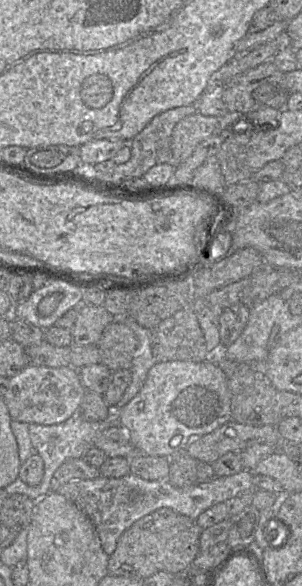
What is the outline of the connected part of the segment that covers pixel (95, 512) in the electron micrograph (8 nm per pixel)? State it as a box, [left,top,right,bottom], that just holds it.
[57,470,254,555]

